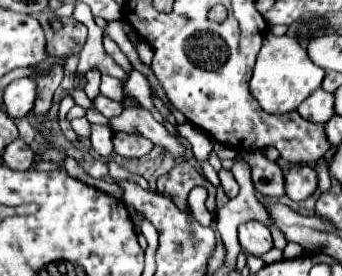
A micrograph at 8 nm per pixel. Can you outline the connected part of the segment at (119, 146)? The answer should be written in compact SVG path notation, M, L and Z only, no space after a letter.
M114 133L114 151L122 157L142 157L150 153L154 147L152 141L148 141L142 135L128 135L128 133Z

